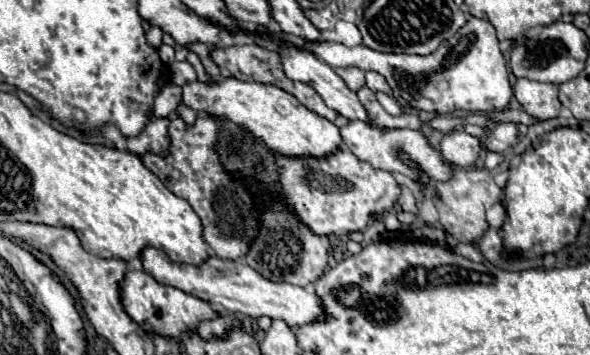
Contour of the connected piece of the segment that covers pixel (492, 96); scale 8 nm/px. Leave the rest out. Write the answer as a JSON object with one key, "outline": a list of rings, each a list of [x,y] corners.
{"outline":[[[479,18],[467,20],[467,24],[459,28],[455,36],[445,40],[433,54],[427,56],[385,54],[365,46],[347,48],[343,44],[329,40],[305,42],[305,48],[333,68],[357,66],[361,70],[379,72],[391,86],[393,98],[403,98],[415,110],[435,110],[437,114],[449,114],[453,110],[493,114],[503,110],[513,96],[505,58],[499,50],[499,40],[495,36],[495,28],[487,20]]]}

